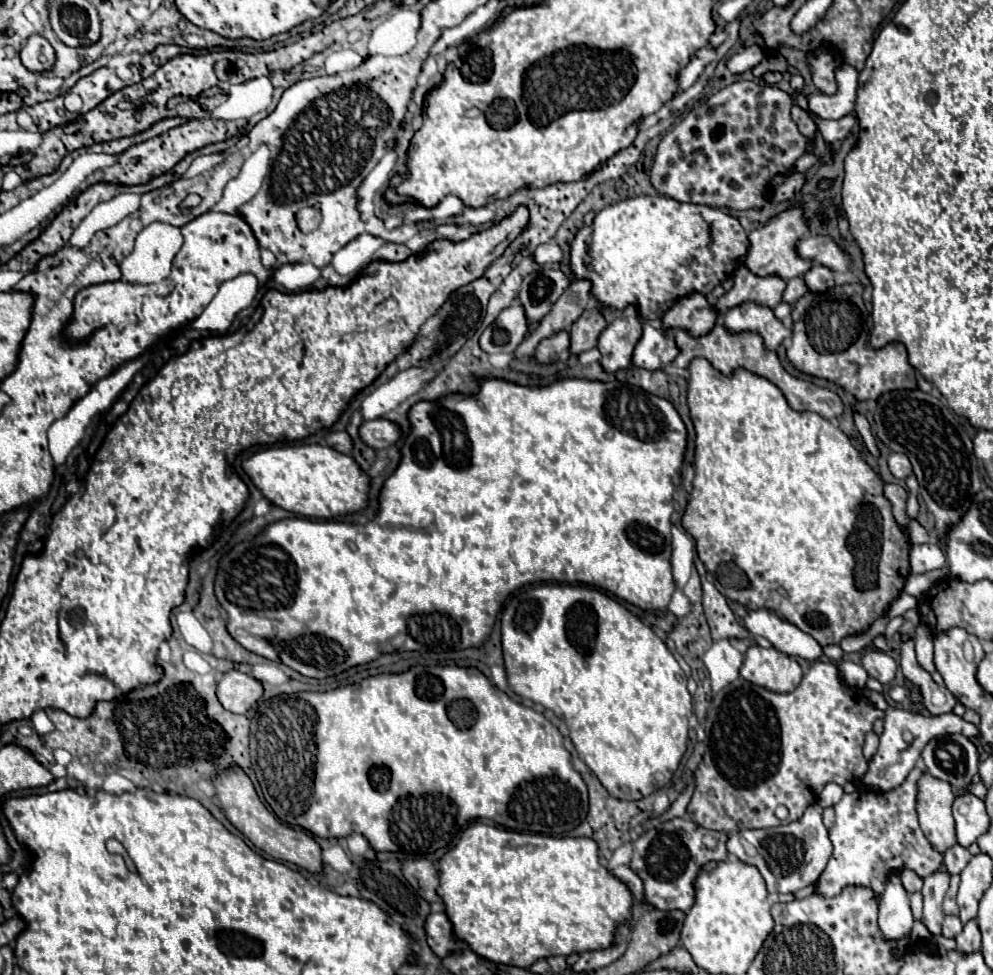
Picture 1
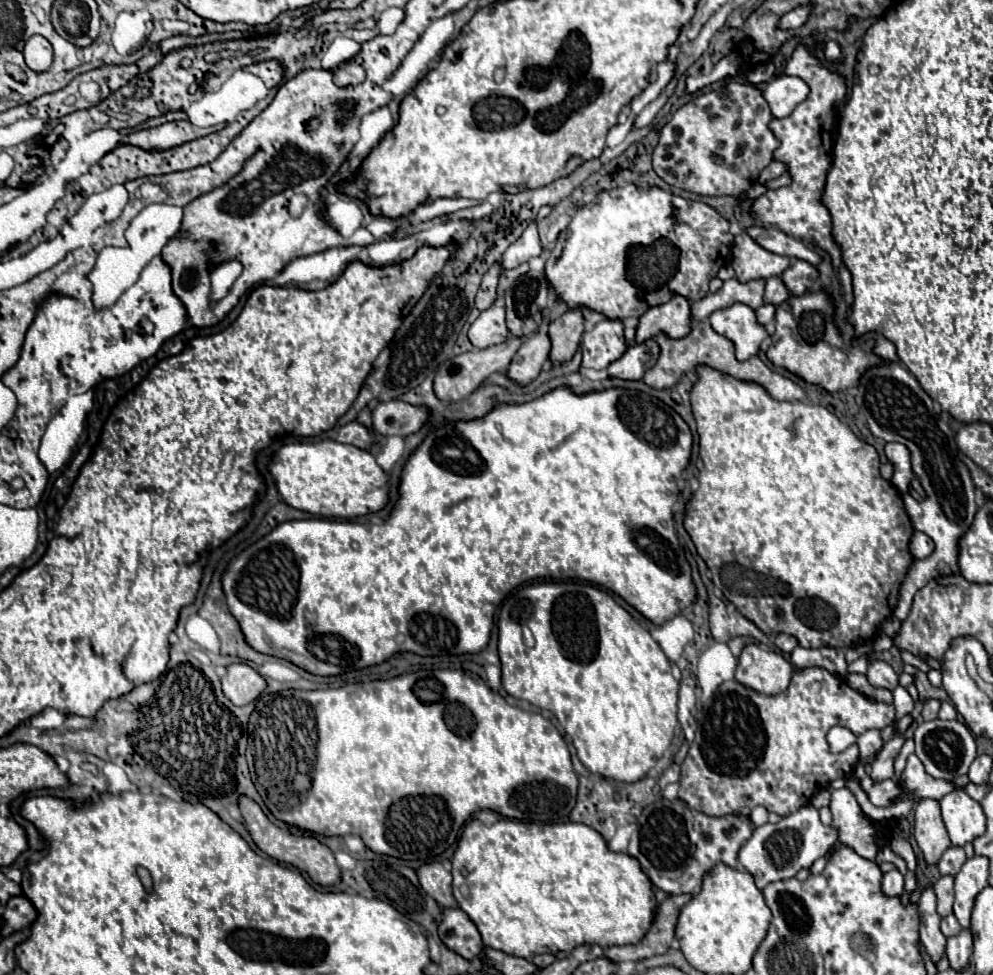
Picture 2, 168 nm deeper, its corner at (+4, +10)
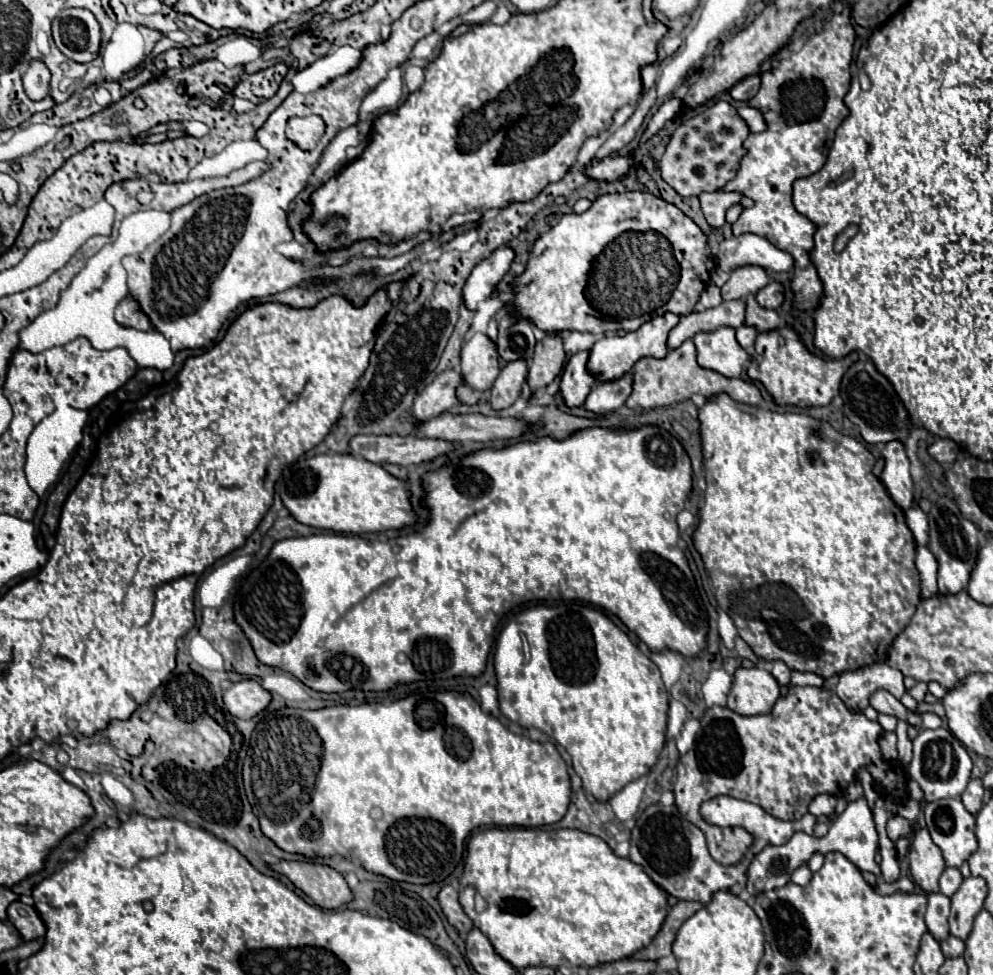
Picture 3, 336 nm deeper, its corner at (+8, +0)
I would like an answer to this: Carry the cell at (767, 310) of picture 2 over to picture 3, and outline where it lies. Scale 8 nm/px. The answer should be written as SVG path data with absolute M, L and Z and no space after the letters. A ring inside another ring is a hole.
M739 327L737 331L735 331L735 339L739 341L739 345L743 347L743 349L747 349L747 353L749 355L753 355L755 351L753 351L753 343L755 343L755 337L757 337L757 331L753 329L753 327Z

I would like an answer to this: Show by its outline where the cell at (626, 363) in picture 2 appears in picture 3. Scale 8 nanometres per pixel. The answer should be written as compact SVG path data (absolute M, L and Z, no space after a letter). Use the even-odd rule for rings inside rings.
M627 373L617 381L597 383L595 387L591 387L591 393L587 395L583 407L595 415L607 415L623 407L629 393L631 393L631 375Z

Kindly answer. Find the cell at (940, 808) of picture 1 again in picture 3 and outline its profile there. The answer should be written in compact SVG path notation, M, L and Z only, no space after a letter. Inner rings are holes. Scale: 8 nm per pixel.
M917 829L909 847L909 867L915 885L927 895L939 891L939 877L945 869L941 849L931 841L927 829Z

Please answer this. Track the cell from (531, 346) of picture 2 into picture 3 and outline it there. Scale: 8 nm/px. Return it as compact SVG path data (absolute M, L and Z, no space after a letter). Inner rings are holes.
M511 361L511 363L507 363L501 369L499 377L495 379L495 383L491 387L491 395L487 399L491 409L501 411L501 409L509 407L519 397L521 385L525 383L525 377L527 377L525 361Z

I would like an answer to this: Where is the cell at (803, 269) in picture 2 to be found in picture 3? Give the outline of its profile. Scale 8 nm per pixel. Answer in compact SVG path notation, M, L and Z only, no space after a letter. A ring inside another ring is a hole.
M769 281L767 287L763 287L757 295L755 301L765 307L765 309L777 309L783 303L783 289L777 281Z

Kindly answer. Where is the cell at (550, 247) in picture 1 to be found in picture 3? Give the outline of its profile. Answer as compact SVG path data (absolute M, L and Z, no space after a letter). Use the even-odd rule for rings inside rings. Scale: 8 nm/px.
M499 247L491 257L483 259L463 285L463 303L467 309L475 311L477 305L491 297L493 287L501 281L501 277L509 271L515 253L509 247Z

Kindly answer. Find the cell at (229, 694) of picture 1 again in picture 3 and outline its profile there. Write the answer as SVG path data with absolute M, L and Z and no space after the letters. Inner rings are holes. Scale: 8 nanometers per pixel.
M243 679L233 683L223 695L225 707L239 719L251 719L271 703L271 693L265 691L255 679Z

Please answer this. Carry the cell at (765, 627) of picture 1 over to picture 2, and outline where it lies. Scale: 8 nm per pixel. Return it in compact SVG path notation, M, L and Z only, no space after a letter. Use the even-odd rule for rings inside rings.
M779 633L779 635L773 639L773 643L775 643L783 653L791 653L791 651L799 645L799 641L797 641L793 635L783 635L783 633Z

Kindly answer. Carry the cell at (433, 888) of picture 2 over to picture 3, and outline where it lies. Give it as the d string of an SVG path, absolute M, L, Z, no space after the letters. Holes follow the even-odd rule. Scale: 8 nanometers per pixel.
M451 885L443 887L439 893L439 905L447 917L447 921L461 933L467 935L473 929L473 921L467 917L467 913L463 911L461 903L459 903L459 891L453 889Z

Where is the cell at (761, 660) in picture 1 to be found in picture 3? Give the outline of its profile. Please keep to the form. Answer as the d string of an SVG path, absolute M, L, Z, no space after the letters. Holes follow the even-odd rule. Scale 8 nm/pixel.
M759 667L737 669L733 689L727 697L727 707L739 715L765 715L779 699L775 677Z

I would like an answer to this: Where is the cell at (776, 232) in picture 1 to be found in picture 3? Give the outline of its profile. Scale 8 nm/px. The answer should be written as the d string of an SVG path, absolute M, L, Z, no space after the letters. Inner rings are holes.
M739 267L735 271L731 271L729 281L721 287L721 297L723 301L733 301L733 299L741 299L749 293L757 293L759 289L763 289L769 283L769 277L765 273L765 269L761 267Z

